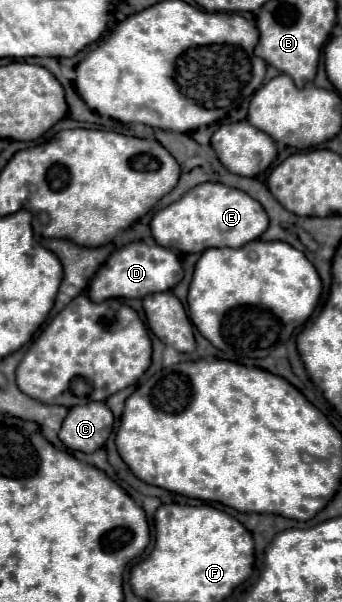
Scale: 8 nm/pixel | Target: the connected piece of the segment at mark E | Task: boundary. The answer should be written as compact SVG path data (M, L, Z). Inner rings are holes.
M202 183L190 189L180 201L158 211L150 223L158 245L176 253L202 253L210 247L242 247L250 239L260 239L268 229L268 215L258 201L240 189L222 183Z

